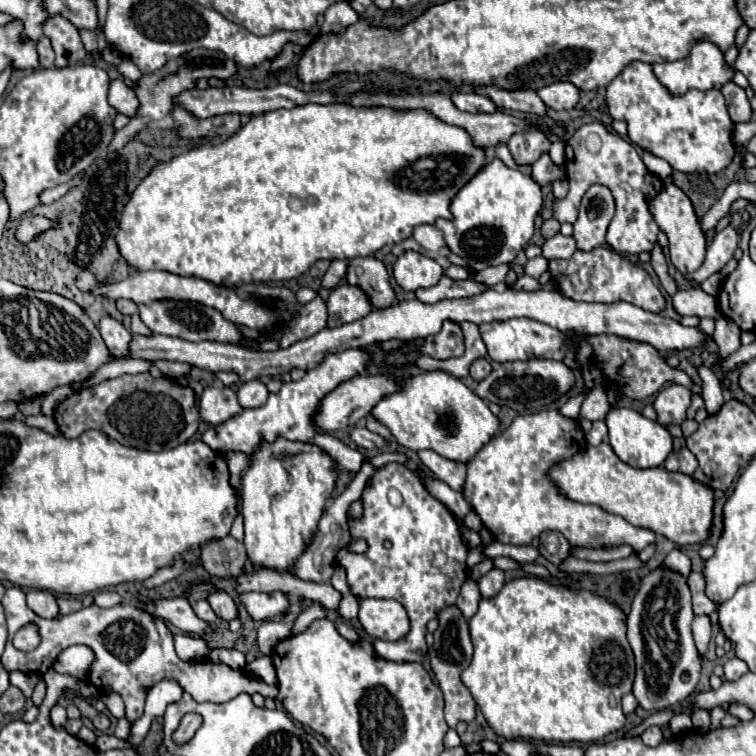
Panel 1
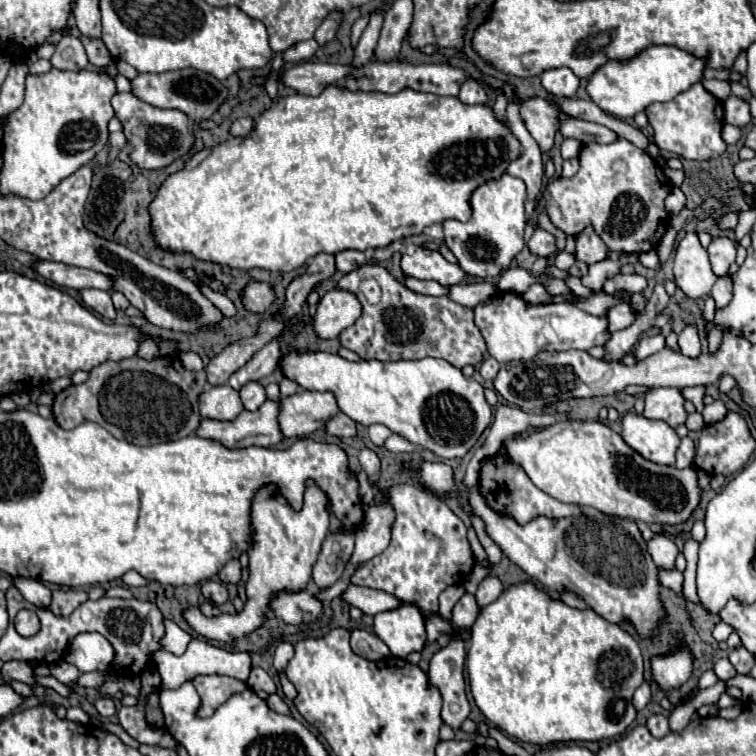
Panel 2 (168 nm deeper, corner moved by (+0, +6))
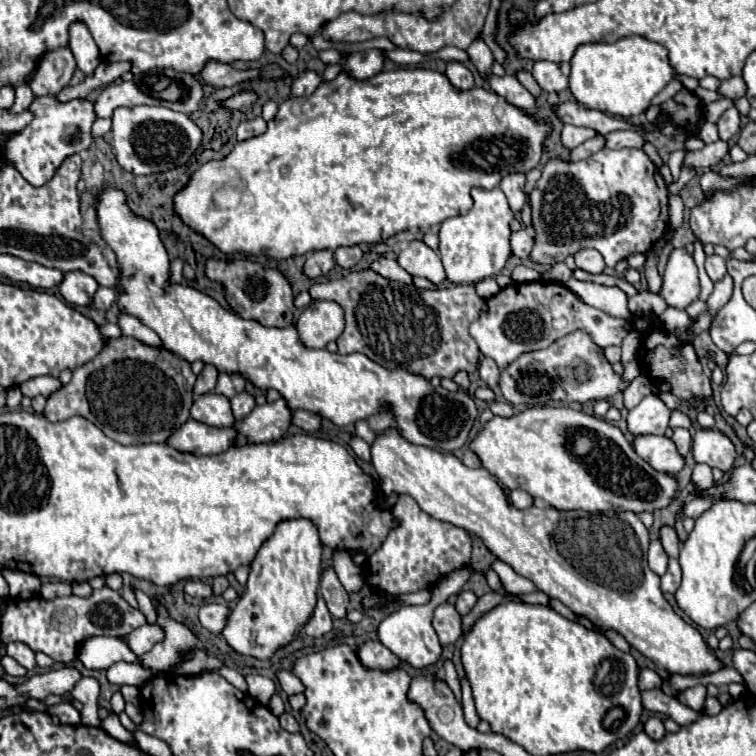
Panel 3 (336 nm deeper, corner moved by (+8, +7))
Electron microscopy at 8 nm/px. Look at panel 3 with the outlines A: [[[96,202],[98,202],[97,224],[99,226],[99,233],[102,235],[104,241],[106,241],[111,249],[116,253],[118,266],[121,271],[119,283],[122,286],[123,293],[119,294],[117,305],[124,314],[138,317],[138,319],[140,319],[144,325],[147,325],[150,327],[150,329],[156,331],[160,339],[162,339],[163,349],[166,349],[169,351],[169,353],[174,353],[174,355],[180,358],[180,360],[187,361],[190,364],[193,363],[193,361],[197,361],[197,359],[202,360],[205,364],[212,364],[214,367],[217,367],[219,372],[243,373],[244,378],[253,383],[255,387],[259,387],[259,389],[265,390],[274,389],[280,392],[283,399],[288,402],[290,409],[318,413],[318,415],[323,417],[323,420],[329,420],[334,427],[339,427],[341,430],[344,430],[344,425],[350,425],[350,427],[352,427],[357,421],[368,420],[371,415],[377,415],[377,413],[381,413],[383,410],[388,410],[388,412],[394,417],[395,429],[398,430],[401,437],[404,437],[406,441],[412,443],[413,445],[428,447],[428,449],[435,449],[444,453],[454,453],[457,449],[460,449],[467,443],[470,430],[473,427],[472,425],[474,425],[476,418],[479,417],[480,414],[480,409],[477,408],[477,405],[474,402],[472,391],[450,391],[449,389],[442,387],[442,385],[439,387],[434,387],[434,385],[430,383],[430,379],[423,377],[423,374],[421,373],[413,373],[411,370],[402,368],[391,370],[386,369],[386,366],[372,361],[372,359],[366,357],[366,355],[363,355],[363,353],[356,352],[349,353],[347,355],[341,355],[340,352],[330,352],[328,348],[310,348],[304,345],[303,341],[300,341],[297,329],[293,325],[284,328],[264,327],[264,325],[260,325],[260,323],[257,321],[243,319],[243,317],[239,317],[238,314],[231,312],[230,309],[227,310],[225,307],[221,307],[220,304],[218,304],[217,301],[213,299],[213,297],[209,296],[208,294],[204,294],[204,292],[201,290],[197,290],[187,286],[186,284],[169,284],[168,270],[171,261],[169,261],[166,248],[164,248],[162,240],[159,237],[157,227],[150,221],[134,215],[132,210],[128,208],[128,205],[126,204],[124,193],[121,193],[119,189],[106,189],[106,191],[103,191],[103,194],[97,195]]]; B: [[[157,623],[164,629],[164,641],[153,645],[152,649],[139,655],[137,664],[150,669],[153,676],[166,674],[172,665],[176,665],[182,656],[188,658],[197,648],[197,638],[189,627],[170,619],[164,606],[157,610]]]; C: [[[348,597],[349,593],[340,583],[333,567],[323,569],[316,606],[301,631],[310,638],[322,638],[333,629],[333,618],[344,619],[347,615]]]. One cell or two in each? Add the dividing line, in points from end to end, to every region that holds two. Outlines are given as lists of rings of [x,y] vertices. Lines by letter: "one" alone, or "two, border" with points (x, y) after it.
A: one
B: one
C: two, border (318, 593), (325, 606), (332, 618)

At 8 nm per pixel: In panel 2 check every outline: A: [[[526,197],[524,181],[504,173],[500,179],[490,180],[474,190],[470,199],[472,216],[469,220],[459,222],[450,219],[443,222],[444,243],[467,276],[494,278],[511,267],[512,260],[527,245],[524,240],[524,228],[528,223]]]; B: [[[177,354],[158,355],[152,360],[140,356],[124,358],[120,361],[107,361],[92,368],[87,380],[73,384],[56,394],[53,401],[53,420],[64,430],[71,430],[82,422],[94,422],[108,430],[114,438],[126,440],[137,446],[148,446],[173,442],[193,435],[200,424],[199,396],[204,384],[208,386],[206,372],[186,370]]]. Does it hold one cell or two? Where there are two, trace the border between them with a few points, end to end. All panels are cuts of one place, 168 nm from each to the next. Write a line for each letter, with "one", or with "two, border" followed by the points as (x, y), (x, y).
A: one
B: one

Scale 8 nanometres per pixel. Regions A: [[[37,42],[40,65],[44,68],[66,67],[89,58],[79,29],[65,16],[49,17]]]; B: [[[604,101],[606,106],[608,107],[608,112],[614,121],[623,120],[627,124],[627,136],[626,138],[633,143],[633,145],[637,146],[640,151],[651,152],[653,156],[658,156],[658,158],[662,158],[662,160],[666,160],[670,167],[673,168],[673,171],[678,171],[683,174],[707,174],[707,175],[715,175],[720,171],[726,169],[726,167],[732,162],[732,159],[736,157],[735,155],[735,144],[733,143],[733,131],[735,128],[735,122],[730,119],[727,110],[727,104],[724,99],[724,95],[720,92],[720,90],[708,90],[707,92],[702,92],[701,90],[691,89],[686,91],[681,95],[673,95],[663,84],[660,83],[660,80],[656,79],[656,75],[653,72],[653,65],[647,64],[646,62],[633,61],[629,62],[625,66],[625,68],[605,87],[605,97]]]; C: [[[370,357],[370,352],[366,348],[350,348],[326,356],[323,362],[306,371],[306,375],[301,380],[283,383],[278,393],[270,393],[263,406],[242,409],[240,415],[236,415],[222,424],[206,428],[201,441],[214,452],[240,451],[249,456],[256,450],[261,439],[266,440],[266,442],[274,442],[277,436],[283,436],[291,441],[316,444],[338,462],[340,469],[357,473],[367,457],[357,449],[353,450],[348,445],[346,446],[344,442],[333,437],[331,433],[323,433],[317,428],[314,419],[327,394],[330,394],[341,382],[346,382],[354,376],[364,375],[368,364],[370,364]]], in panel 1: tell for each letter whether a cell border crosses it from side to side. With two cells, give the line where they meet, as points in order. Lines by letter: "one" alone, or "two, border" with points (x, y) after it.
A: two, border (43, 35), (49, 39), (54, 52), (55, 66)
B: one
C: one

